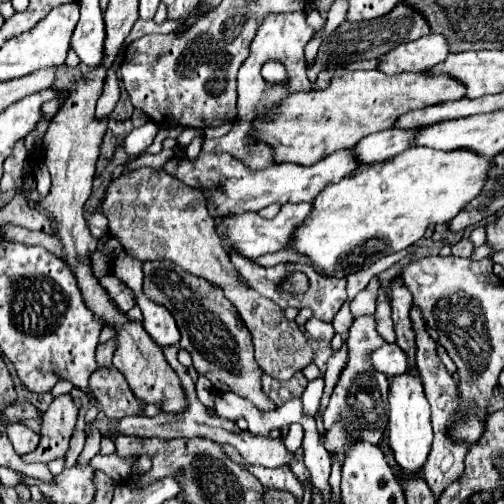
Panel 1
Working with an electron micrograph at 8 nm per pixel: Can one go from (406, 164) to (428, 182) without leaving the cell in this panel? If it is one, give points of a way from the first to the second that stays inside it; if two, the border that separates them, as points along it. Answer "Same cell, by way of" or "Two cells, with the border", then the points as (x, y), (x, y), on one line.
Same cell, by way of (422, 166)

